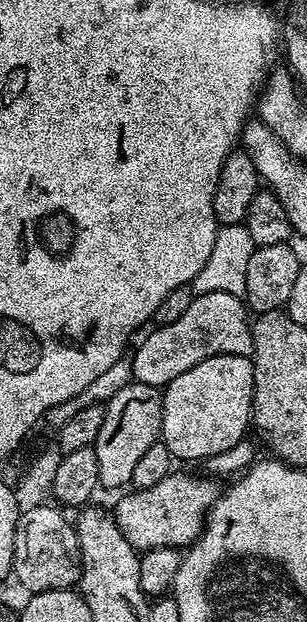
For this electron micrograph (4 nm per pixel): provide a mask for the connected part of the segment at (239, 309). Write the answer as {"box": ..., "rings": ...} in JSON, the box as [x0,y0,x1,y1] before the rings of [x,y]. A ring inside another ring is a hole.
{"box":[130,292,253,388],"rings":[[[201,292],[193,297],[189,309],[177,321],[157,325],[143,340],[134,356],[131,355],[130,358],[132,376],[137,383],[165,388],[170,381],[178,378],[179,374],[184,374],[186,370],[190,370],[208,357],[251,357],[252,352],[253,332],[245,301],[241,297],[225,292]]]}

